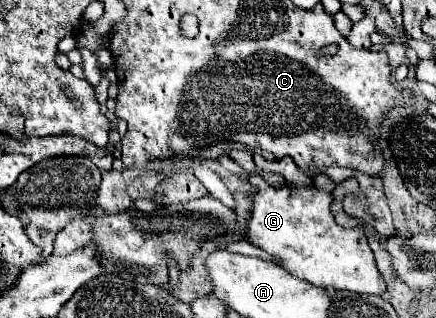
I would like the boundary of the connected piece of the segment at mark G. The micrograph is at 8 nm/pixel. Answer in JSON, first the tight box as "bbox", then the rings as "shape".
{"bbox":[243,187,387,295],"shape":[[[267,187],[253,195],[247,235],[243,241],[273,255],[275,261],[291,275],[317,287],[347,289],[365,295],[383,295],[387,285],[375,265],[367,235],[361,229],[337,225],[331,211],[333,197],[319,187]]]}

